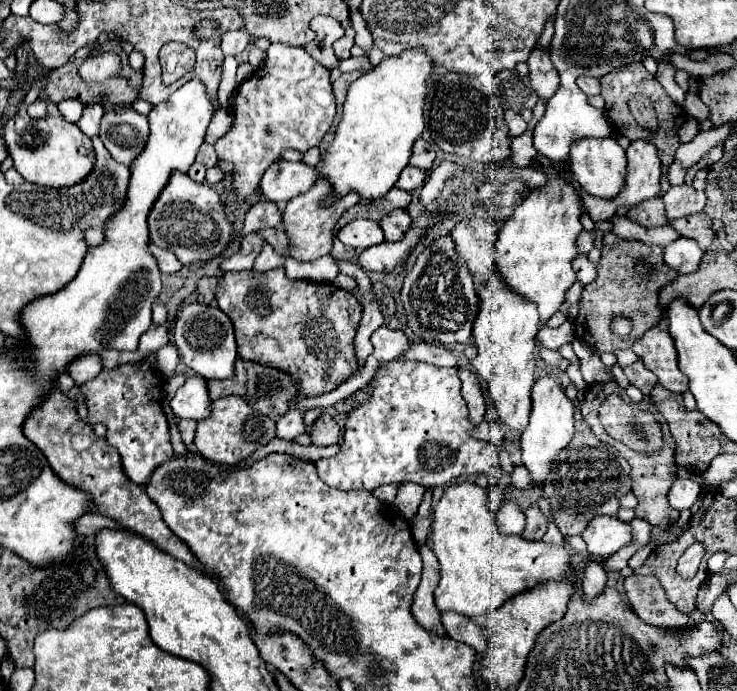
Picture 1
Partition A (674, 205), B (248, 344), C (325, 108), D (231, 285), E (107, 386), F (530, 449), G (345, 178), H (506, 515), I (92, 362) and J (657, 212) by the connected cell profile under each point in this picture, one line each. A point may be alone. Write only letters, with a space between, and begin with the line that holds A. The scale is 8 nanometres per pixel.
A
B D
C
E
F
G
H
I
J

